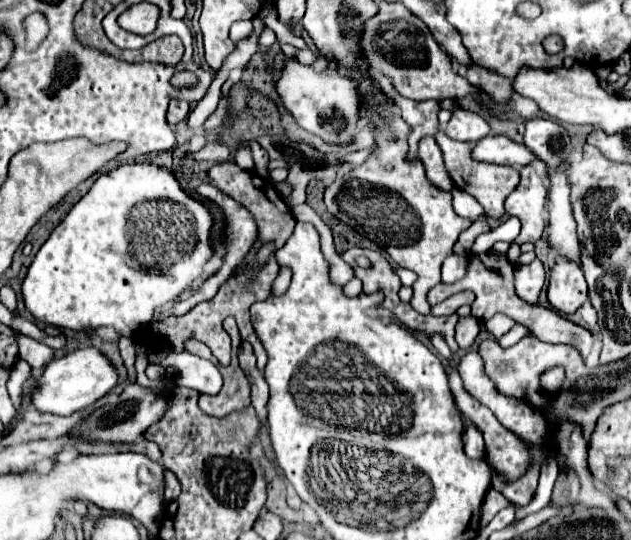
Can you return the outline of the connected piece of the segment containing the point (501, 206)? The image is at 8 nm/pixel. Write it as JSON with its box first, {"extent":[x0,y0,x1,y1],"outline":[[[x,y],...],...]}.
{"extent":[437,129,519,217],"outline":[[[439,129],[437,133],[437,145],[443,151],[443,159],[445,159],[445,167],[449,177],[453,179],[455,187],[473,195],[483,207],[485,213],[489,217],[503,217],[505,213],[505,199],[507,195],[517,187],[519,183],[519,175],[517,169],[513,167],[505,167],[505,165],[489,165],[489,163],[473,163],[473,159],[469,159],[469,151],[473,149],[473,143],[461,143],[461,141],[453,141],[449,139],[443,129]]]}

